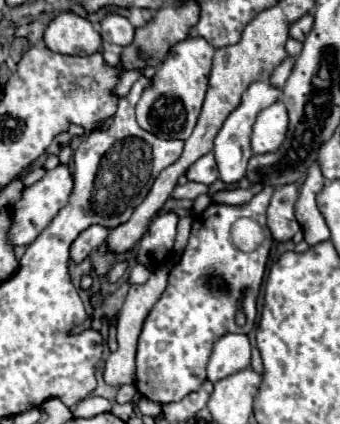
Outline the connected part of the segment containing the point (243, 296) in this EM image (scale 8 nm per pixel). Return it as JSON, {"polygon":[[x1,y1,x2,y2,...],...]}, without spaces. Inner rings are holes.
{"polygon":[[265,187,245,205,219,205,211,203,199,217,193,219,191,237,181,261,173,267,173,279,167,281,167,287,159,301,153,305,151,313,145,319,139,347,137,347,137,389,151,401,173,403,181,401,185,395,197,391,205,377,205,365,211,355,213,343,227,333,249,333,255,323,255,301,263,281,271,235,267,231,265,241,251,253,239,251,231,241,231,225,239,217,251,217,261,223,265,229,265,211,271,201,273,187],[213,275,227,283,229,291,219,293,213,287],[243,311,247,323,237,327,235,315]]}

